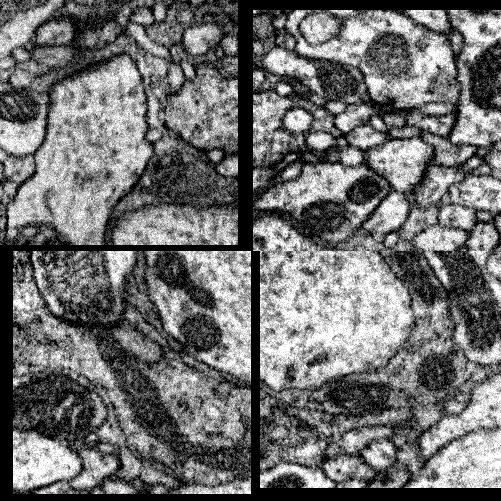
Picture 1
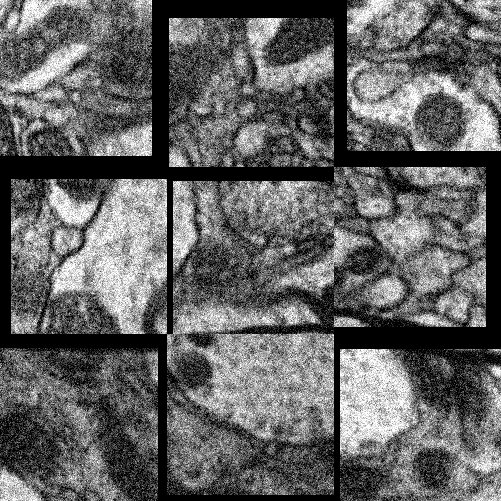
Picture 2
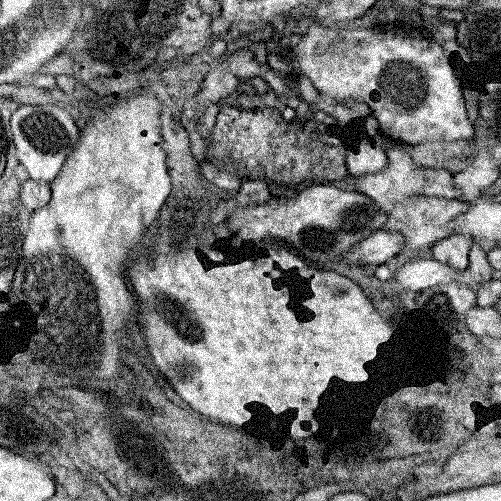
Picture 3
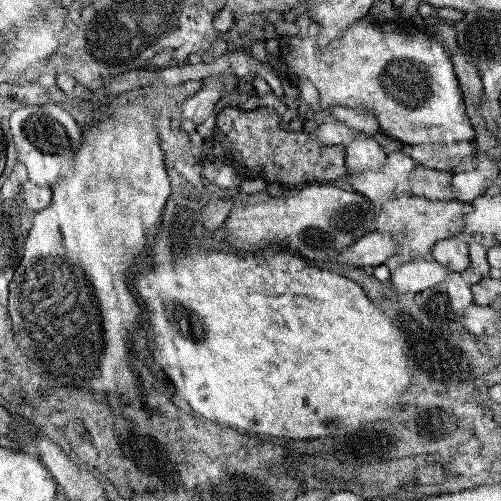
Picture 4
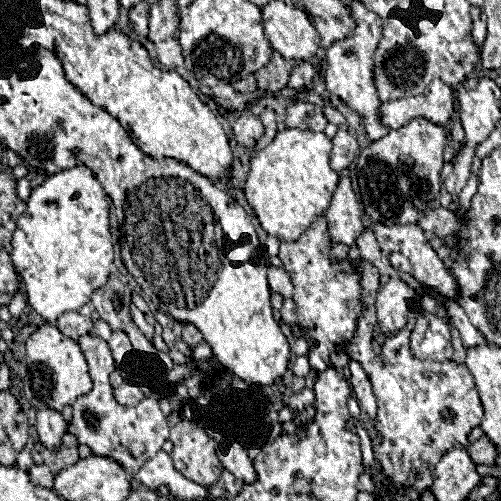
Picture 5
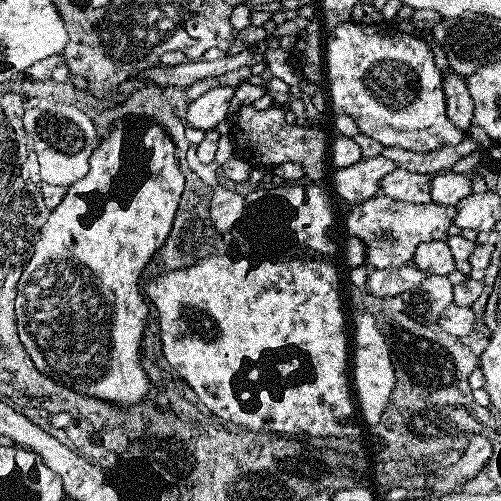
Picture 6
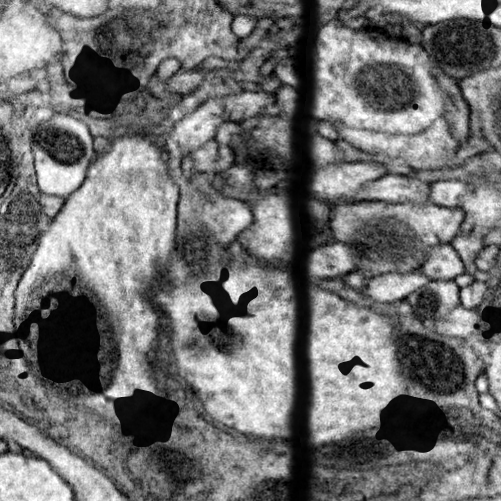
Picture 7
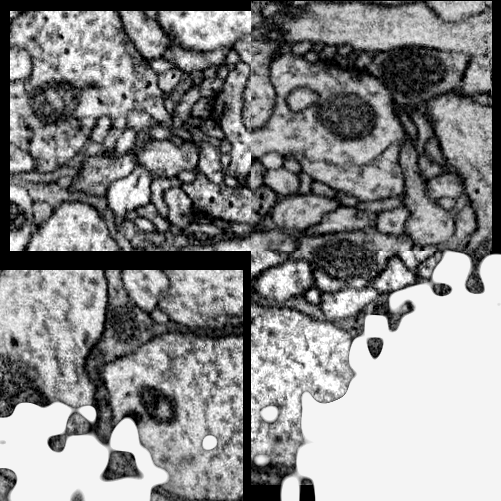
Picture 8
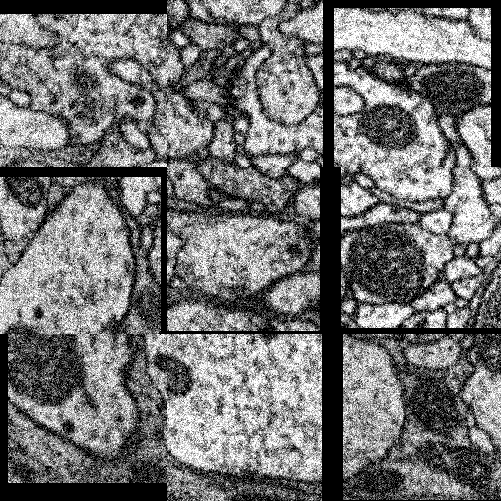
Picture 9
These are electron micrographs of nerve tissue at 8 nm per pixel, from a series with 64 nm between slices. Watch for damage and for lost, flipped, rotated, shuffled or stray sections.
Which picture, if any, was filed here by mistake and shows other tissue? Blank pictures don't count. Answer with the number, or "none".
5

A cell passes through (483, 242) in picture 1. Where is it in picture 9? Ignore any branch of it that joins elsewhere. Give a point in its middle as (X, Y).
(461, 268)

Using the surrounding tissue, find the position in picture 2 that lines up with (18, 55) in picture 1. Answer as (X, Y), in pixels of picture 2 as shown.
(56, 90)

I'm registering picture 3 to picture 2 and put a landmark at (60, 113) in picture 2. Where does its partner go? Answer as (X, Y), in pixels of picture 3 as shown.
(48, 97)

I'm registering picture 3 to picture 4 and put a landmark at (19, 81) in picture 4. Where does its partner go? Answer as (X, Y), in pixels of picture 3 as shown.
(19, 81)

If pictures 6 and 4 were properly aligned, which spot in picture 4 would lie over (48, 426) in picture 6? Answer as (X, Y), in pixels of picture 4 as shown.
(42, 427)

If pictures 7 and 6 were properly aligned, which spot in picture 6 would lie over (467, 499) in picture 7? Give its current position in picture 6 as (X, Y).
(461, 495)

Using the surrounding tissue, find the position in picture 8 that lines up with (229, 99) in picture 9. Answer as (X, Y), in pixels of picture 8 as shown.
(210, 119)

